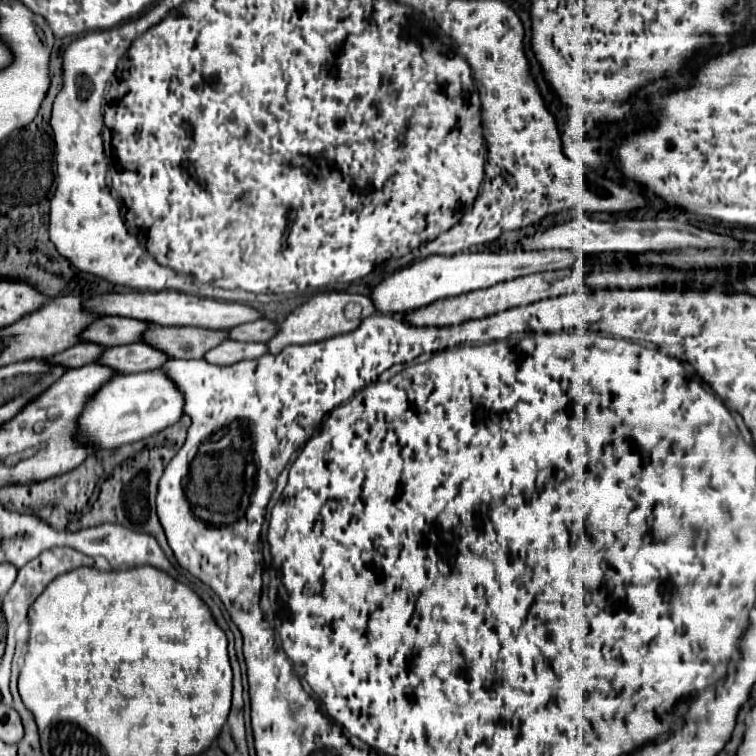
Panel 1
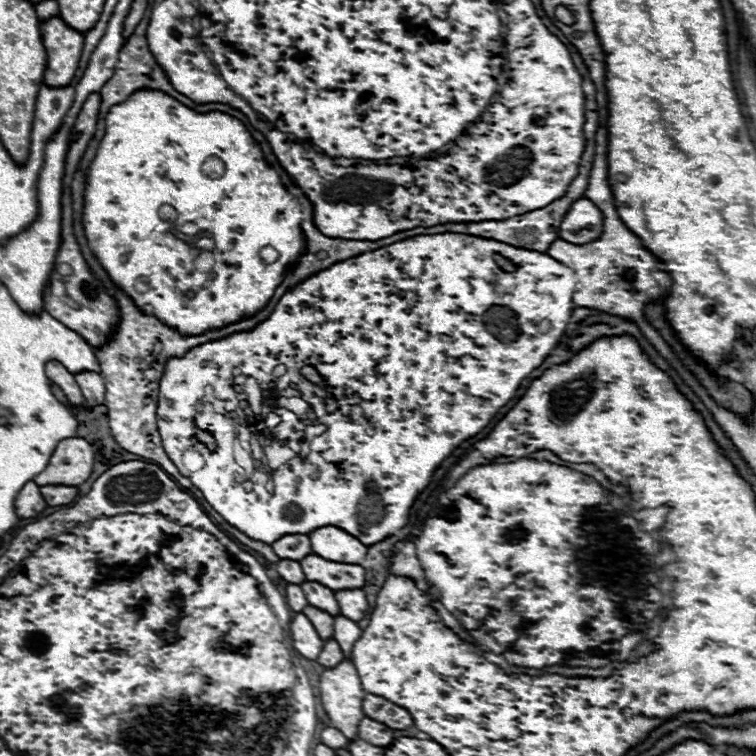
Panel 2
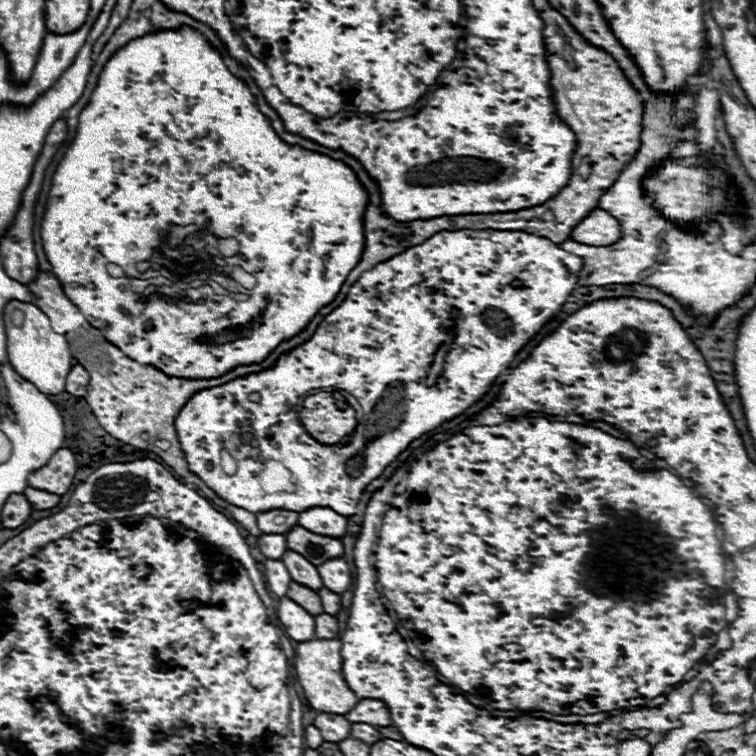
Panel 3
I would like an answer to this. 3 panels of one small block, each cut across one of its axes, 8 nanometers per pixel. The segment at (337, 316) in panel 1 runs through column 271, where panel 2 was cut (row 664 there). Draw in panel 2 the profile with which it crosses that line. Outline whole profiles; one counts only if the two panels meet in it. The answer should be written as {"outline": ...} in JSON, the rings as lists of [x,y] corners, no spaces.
{"outline":[[[342,660],[336,668],[326,670],[320,676],[318,688],[332,726],[342,730],[348,740],[354,740],[358,736],[358,722],[364,718],[362,700],[366,696],[354,664]]]}

